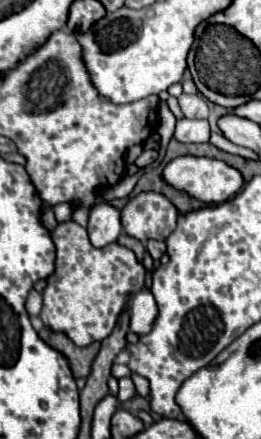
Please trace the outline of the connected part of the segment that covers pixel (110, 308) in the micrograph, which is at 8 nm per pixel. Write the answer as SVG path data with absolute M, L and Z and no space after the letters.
M74 220L58 224L52 232L52 240L56 244L56 270L48 278L48 286L42 294L42 322L52 330L66 334L78 346L104 340L124 310L124 302L142 290L146 278L144 266L136 260L132 250L118 242L94 248L86 228L78 226Z

